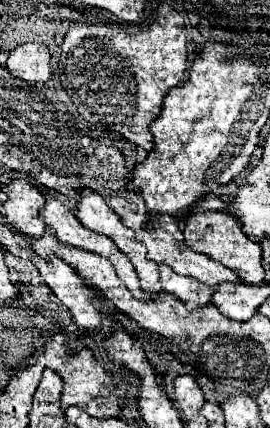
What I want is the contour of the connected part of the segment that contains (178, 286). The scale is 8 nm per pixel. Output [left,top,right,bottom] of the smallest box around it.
[160,265,214,311]

